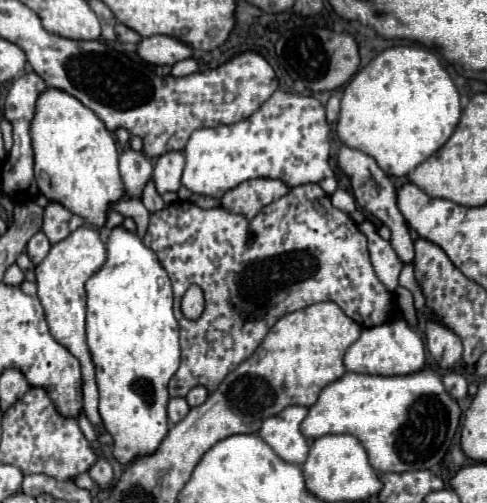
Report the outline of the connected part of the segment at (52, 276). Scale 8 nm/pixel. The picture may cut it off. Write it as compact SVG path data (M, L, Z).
M80 226L74 230L68 238L52 244L52 250L48 256L34 268L36 274L36 286L38 286L38 298L42 302L50 334L66 346L82 366L82 378L84 378L84 414L94 426L96 434L104 434L102 418L98 414L98 388L94 380L94 364L90 360L90 352L86 346L86 330L84 330L84 316L86 316L86 290L84 282L100 270L100 266L106 262L106 246L100 240L98 230L92 226Z

